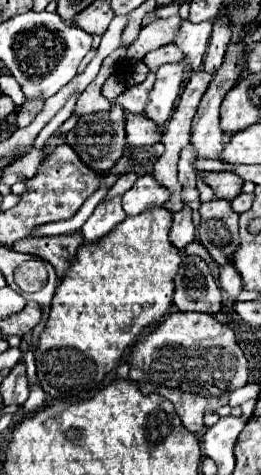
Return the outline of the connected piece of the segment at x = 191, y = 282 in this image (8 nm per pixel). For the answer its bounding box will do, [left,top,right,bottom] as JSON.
[172,257,222,313]

